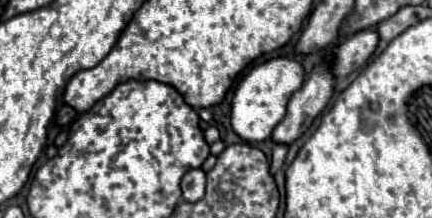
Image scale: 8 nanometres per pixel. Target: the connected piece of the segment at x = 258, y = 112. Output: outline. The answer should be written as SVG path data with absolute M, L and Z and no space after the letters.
M271 58L255 66L237 86L231 108L231 126L237 136L245 142L263 142L271 136L273 128L285 116L289 98L303 86L305 70L297 60L291 58Z

